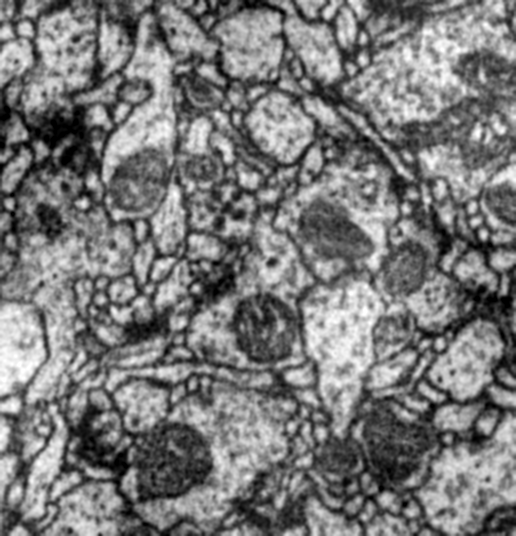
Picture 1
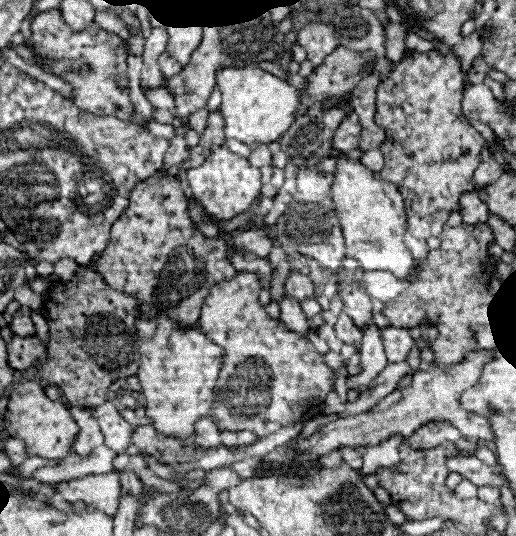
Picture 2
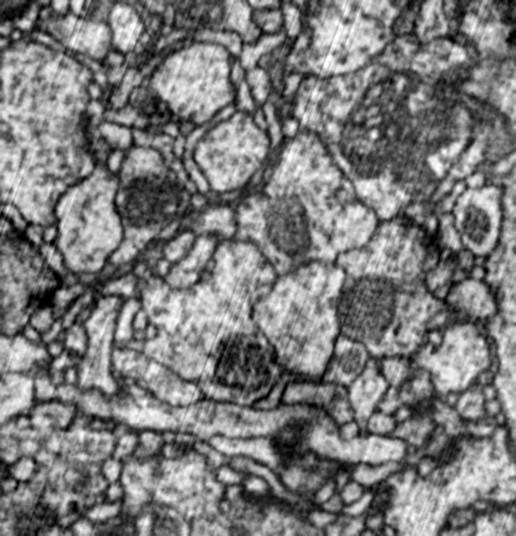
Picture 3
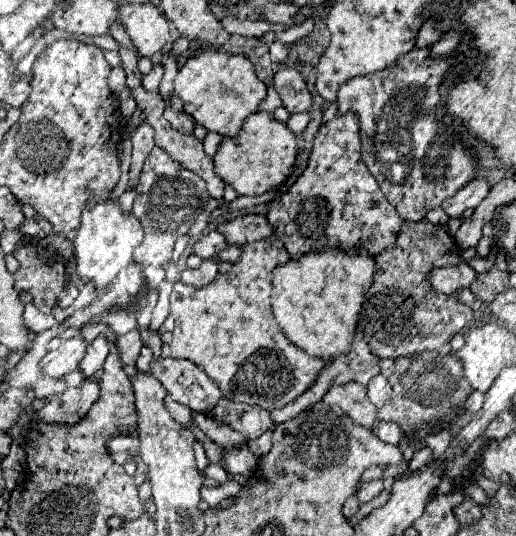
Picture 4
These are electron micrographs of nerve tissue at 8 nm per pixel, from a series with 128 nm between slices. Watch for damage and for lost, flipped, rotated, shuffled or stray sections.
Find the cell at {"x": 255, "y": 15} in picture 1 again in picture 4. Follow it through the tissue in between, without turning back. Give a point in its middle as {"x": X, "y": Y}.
{"x": 220, "y": 91}

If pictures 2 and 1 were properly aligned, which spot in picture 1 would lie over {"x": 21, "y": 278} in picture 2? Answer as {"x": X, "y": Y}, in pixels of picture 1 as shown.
{"x": 484, "y": 210}

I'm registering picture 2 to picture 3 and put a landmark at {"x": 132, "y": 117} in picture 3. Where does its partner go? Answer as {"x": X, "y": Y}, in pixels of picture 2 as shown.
{"x": 328, "y": 141}

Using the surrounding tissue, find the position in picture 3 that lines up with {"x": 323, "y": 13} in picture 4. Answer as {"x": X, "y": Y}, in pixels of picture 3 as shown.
{"x": 291, "y": 12}

